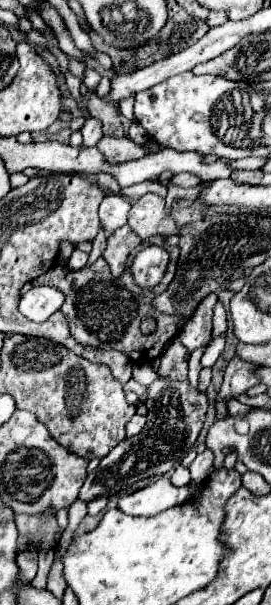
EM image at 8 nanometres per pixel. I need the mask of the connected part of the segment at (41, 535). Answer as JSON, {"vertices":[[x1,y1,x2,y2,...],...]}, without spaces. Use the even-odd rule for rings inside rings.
{"vertices":[[16,514,17,530,19,538,17,541,17,552,25,550,35,550,39,552,39,570,33,578,35,586,43,586,47,582,49,568,53,564,53,548,59,540,63,529,57,523,57,520,49,514,41,516,27,516,27,514]]}

